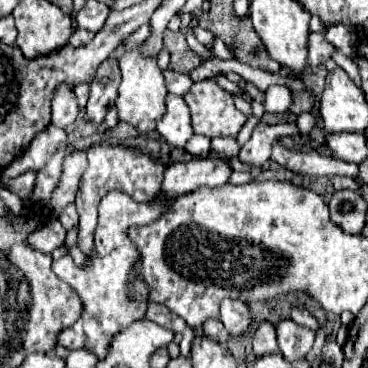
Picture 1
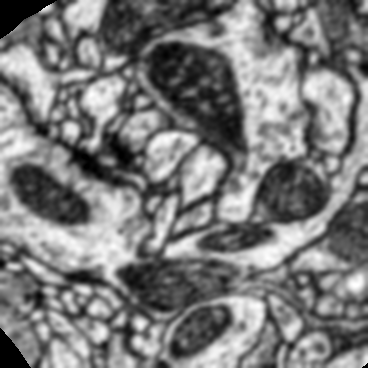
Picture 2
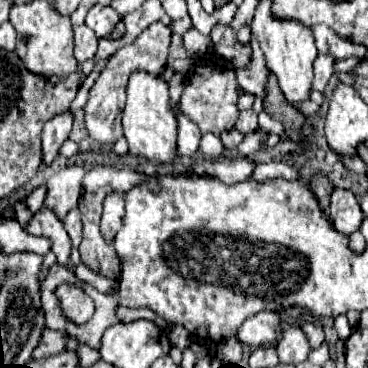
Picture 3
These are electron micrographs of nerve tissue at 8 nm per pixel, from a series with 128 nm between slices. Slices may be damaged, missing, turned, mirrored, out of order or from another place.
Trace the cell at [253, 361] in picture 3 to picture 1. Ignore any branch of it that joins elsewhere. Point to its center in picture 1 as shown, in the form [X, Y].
[265, 338]

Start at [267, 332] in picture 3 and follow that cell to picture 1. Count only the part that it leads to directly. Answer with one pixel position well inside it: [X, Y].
[235, 317]

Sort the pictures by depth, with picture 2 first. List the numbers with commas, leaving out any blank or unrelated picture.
2, 3, 1

